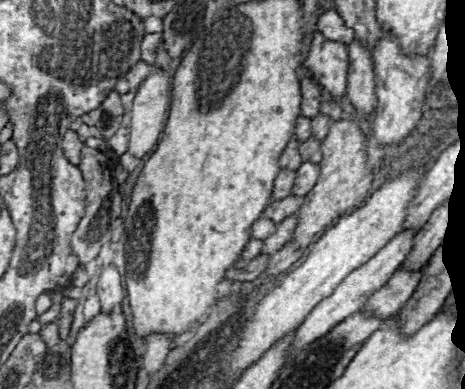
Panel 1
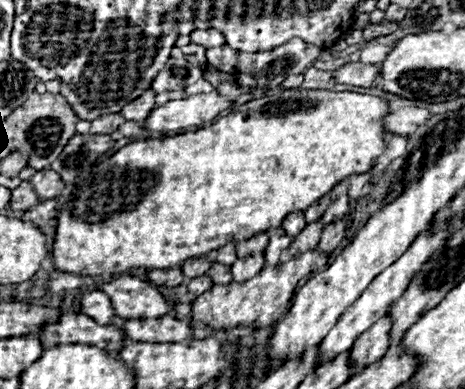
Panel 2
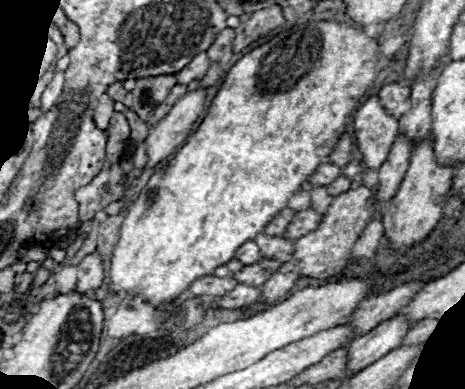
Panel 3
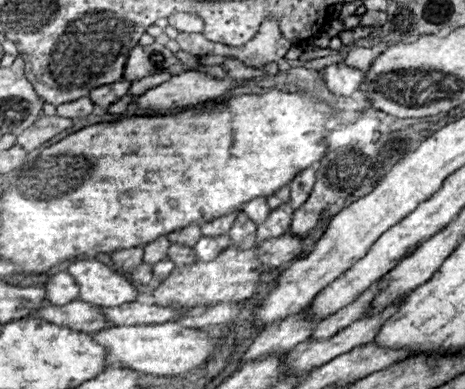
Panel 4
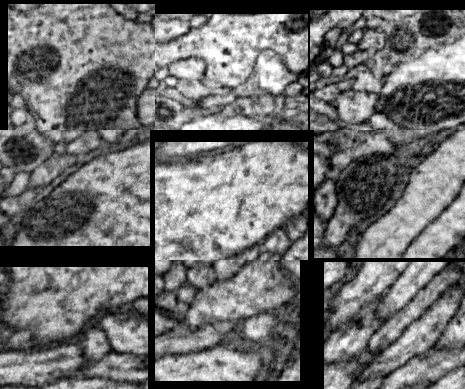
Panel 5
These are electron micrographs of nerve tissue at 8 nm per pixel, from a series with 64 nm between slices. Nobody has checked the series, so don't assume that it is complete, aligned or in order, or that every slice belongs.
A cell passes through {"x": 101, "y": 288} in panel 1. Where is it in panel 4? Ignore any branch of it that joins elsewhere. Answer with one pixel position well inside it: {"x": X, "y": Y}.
{"x": 342, "y": 80}

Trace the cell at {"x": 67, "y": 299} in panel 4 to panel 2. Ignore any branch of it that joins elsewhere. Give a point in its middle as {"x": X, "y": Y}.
{"x": 98, "y": 305}

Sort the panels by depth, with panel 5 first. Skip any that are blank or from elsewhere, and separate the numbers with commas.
5, 4, 3, 2, 1

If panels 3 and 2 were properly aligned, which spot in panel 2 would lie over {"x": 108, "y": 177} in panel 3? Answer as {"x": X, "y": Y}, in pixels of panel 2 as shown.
{"x": 269, "y": 61}

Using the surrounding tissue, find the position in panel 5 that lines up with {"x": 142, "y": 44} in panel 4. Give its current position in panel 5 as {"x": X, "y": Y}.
{"x": 152, "y": 88}

